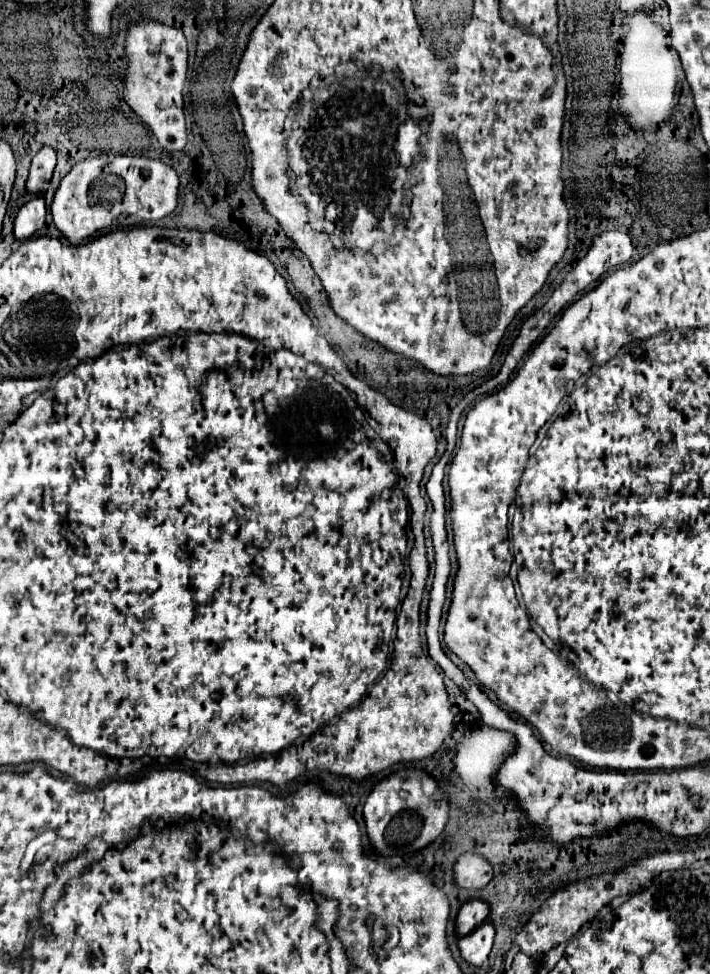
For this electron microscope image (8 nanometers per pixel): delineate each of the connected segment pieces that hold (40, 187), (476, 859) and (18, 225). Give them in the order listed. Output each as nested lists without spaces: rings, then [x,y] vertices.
[[[45,145],[31,161],[31,169],[29,169],[29,177],[27,177],[27,191],[29,193],[39,195],[41,191],[45,191],[49,187],[55,163],[57,163],[55,149]]]
[[[461,853],[455,863],[455,883],[463,889],[481,889],[493,877],[491,863],[477,853]]]
[[[33,197],[19,209],[15,217],[15,237],[21,241],[29,239],[45,225],[45,217],[47,217],[47,207],[43,197]]]

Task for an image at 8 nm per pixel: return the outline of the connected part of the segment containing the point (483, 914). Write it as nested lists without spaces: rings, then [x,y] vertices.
[[[475,899],[475,901],[463,903],[463,907],[459,909],[459,915],[457,915],[457,933],[459,933],[459,937],[467,935],[467,931],[471,933],[487,917],[489,917],[489,905],[485,901]]]

